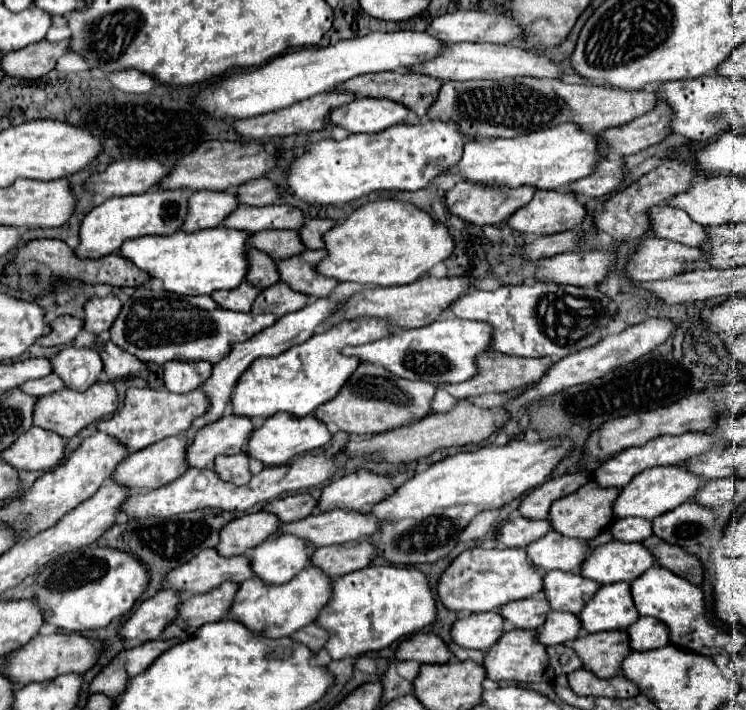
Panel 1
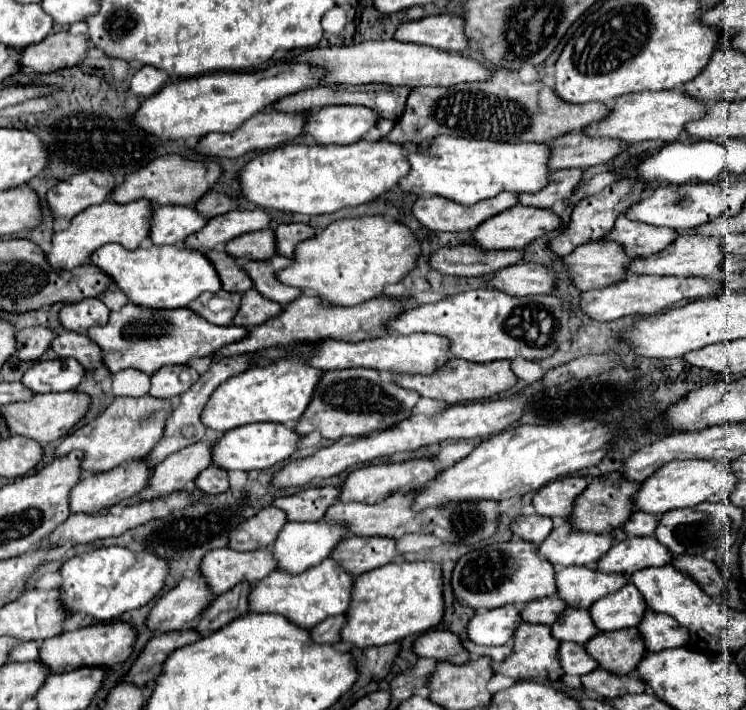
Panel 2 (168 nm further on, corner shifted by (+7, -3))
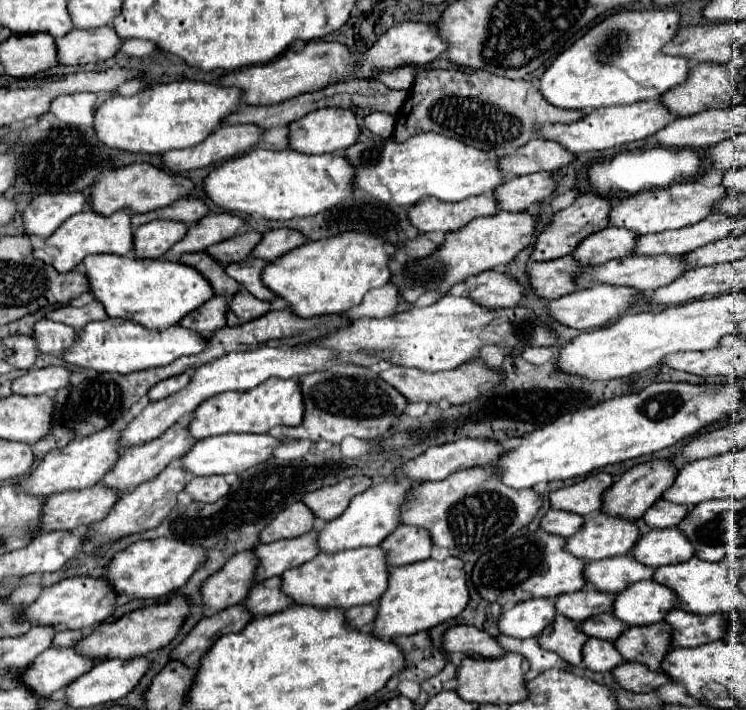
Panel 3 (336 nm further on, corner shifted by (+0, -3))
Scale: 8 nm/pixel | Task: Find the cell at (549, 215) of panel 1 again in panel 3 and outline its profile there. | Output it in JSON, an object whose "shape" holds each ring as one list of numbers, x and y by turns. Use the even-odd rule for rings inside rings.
{"shape":[[499,211,491,217,479,217,473,219,467,227,459,231,451,231,445,235,445,241,437,247,435,253,423,257,423,259,413,259,407,261,403,271,395,273,389,283,393,283,399,291,399,295,415,305,421,293,425,291,437,291,445,295,453,285,465,281,471,275,489,271,499,265,507,265,521,249,525,249,533,241,533,229,537,225,537,219,529,213,509,213,509,211]]}

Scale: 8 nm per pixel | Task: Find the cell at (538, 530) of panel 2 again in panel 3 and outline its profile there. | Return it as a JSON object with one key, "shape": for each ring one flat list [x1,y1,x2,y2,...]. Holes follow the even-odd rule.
{"shape":[[549,509,547,515,541,521,541,527,549,533,561,535,561,537,571,537,575,529,583,525,583,517,569,513,569,511,559,511,559,509]]}

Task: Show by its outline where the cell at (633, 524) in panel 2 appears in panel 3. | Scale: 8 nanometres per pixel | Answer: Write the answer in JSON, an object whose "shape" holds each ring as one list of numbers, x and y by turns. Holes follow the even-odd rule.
{"shape":[[659,499,647,513,645,513,645,521,649,527,677,527,685,517,687,511,691,511,691,507,683,507,677,503,667,503,665,499]]}

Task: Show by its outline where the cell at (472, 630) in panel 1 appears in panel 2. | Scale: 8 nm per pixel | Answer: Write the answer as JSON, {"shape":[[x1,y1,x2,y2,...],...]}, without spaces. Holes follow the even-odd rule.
{"shape":[[506,605,478,611,466,625,468,639,476,645,506,645,520,623,520,609]]}

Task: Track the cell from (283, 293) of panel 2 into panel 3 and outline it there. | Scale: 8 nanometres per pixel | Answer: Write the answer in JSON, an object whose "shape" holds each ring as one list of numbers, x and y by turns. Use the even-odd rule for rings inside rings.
{"shape":[[247,257,239,263,225,265,225,269,227,269,227,275,231,279,235,279,237,283,241,283,251,295,255,295,257,299,271,301,271,299,275,299,275,295,261,281,261,271,263,271,265,265,267,265,267,261,263,261,263,259]]}

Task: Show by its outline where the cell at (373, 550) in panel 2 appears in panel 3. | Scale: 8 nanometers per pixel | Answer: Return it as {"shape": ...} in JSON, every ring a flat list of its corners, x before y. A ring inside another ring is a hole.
{"shape":[[401,525,381,543,381,547,387,551,389,565,407,565,431,557,433,543,427,529]]}

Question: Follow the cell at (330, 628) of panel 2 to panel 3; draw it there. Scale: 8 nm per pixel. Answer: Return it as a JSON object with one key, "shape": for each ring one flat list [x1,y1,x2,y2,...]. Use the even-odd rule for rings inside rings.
{"shape":[[359,605,359,607,351,607,347,611,347,623,353,627,353,629,367,629,369,625,373,625,375,621,375,615,377,615,377,605]]}

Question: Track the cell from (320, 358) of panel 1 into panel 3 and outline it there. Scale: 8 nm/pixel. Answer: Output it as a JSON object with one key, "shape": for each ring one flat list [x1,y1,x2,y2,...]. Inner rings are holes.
{"shape":[[267,379,249,391,227,391,203,401,189,421,189,435,205,439,223,433,269,433,276,438,283,436,287,425,299,425,303,419,303,397,295,379]]}

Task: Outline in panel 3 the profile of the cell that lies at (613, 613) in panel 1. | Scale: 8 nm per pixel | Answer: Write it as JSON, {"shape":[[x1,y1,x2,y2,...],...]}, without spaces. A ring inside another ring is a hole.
{"shape":[[639,581,621,591,613,605,613,615,627,625,651,625,659,623,677,605,677,595,661,585,649,581]]}

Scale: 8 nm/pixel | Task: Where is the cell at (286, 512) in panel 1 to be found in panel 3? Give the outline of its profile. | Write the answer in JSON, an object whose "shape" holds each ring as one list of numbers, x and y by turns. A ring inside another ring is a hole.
{"shape":[[355,475,349,477,337,485,331,487,323,487,317,489,313,493,307,493,303,497,303,503,323,521,331,521,337,519,349,505,351,497,355,497,357,493,363,493,365,489,369,489,373,485,373,481,365,475]]}

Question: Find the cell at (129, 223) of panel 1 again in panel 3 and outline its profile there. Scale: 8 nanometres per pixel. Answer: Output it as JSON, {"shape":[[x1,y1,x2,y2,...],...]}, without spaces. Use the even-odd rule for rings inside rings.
{"shape":[[81,211,79,215,73,215,59,227,51,237,47,237,45,247,35,249,35,259,41,259,43,263,55,267,59,273,67,273,73,267,77,267,87,255,99,255,99,253,113,253,113,255,127,255,133,251,133,229,131,229,131,213,119,211,109,217,97,215,93,211]]}

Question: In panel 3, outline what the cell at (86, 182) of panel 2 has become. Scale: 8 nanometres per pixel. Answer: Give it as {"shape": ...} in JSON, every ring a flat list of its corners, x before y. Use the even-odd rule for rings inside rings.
{"shape":[[83,191,37,195,23,211,23,227,31,237,49,237,65,219,89,207]]}

